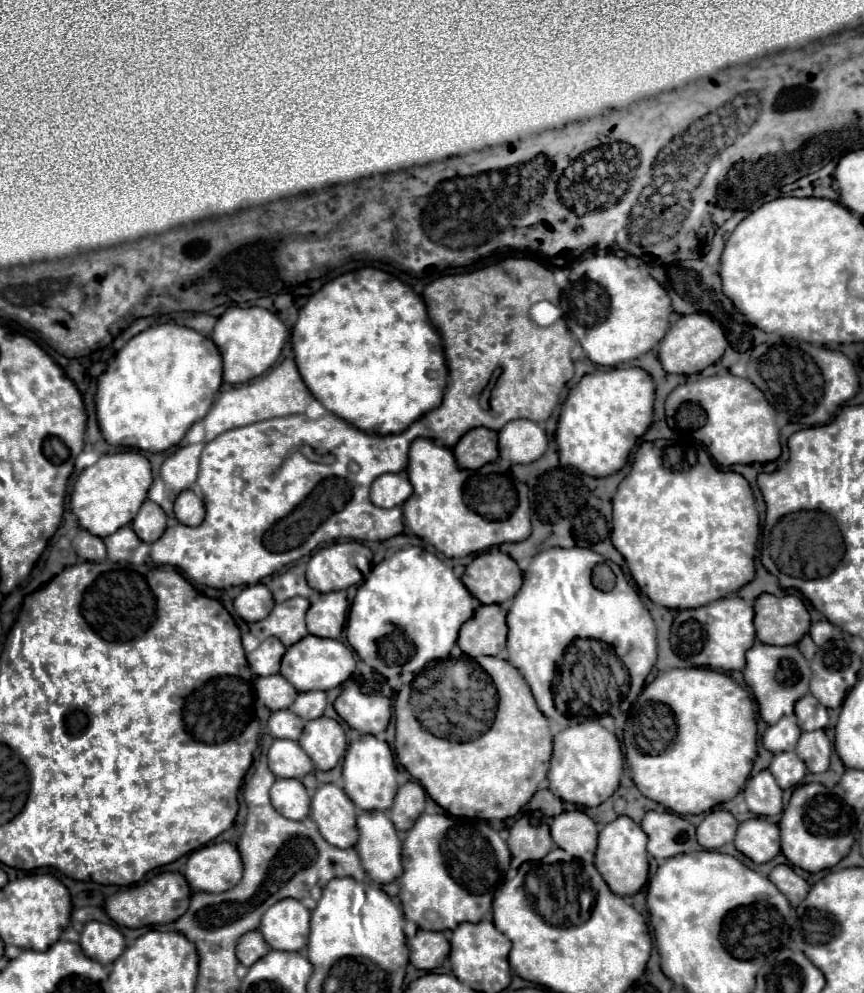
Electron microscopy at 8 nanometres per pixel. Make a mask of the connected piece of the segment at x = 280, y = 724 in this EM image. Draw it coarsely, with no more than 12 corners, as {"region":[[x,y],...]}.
{"region":[[289,709],[271,713],[269,733],[275,739],[301,735],[305,721]]}

